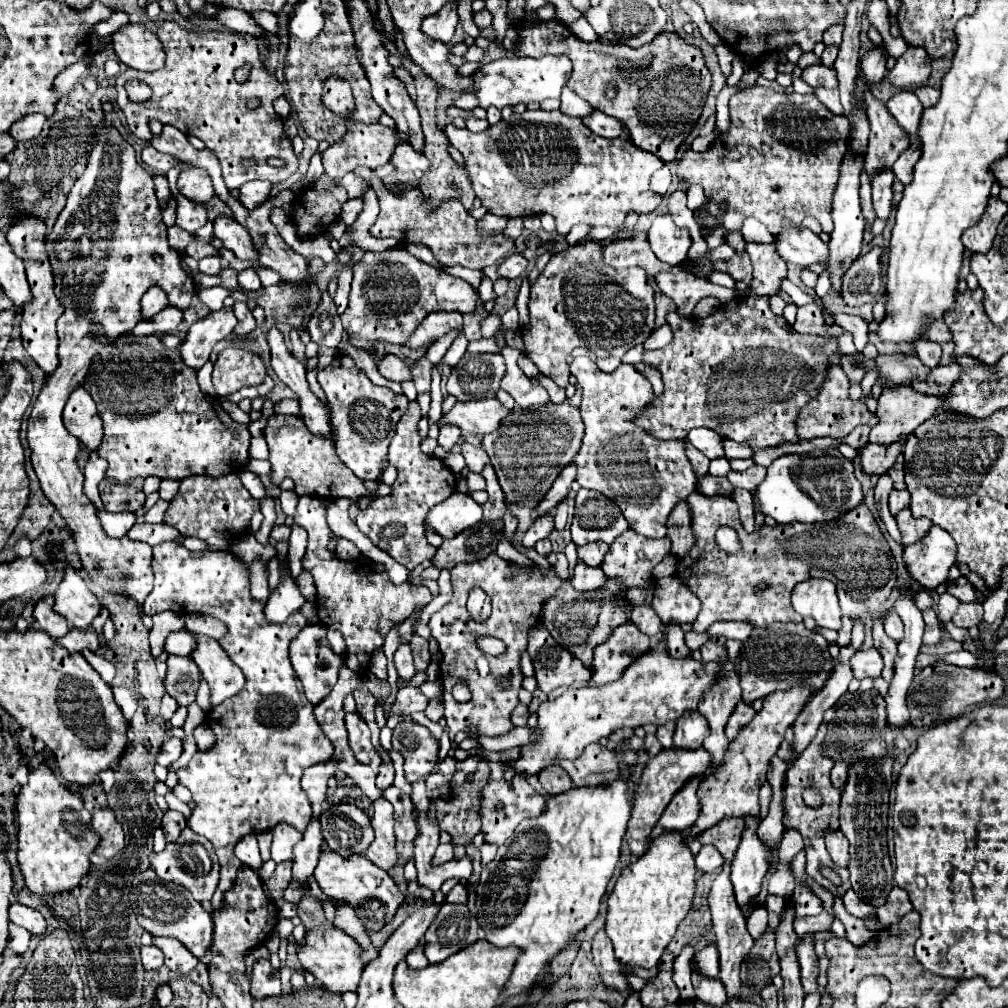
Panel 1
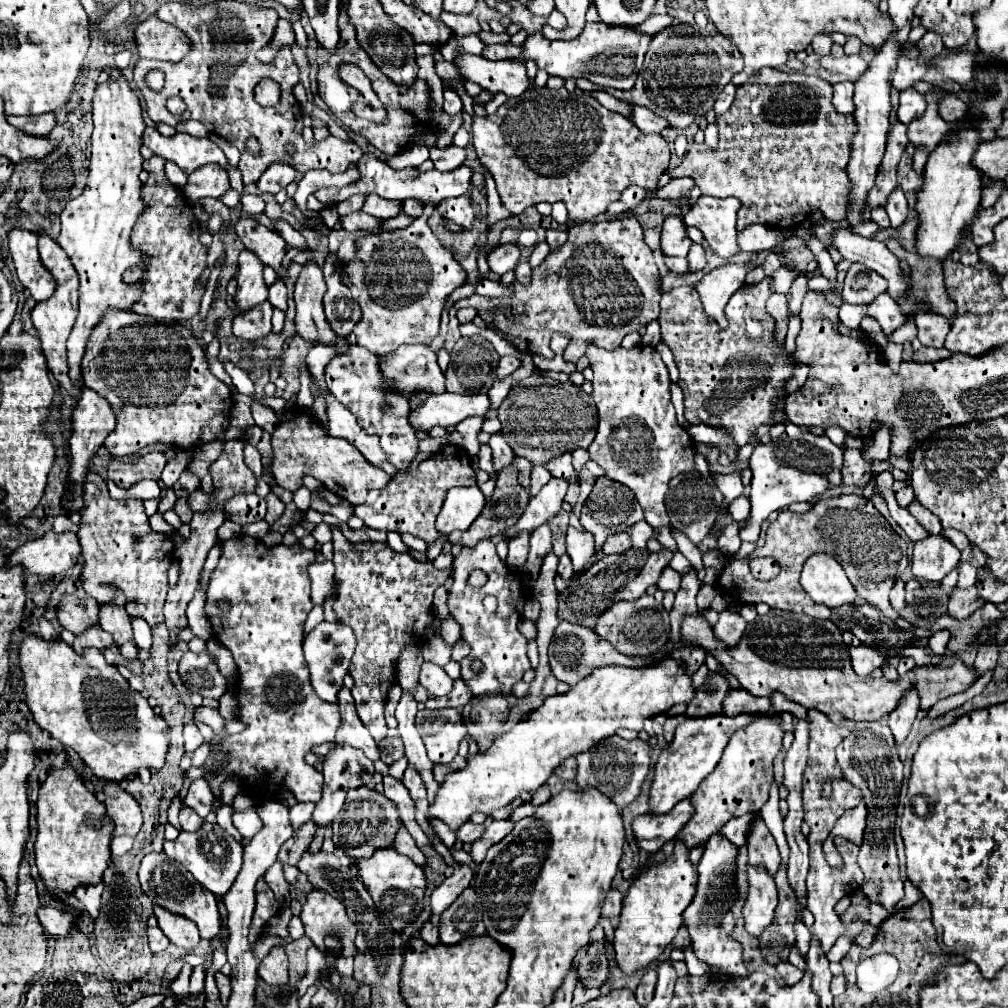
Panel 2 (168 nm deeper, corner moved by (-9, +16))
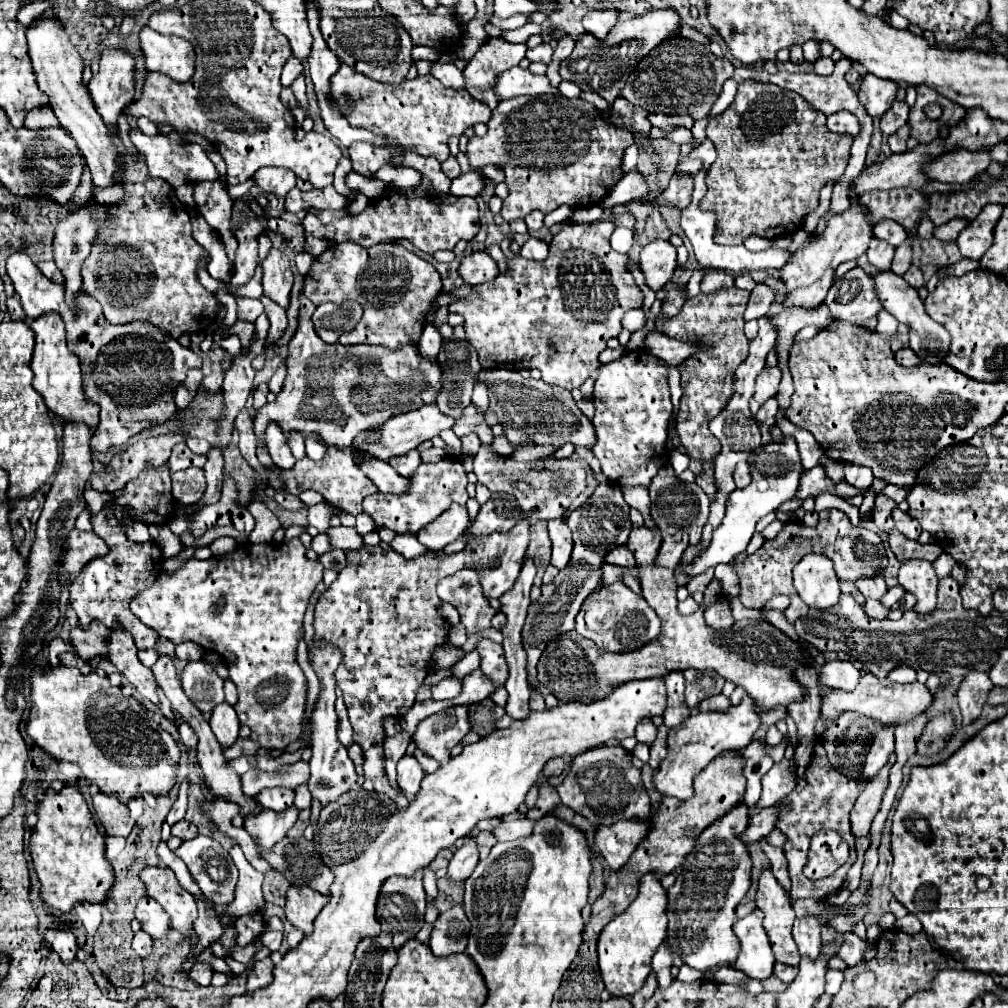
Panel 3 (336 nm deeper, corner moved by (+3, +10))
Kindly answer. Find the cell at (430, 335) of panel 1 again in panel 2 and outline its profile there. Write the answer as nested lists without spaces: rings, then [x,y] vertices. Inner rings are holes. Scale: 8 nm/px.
[[[626,216],[622,220],[610,220],[610,228],[592,222],[572,226],[568,242],[552,250],[546,260],[532,270],[532,284],[520,286],[516,282],[514,296],[484,298],[474,294],[458,300],[456,308],[476,308],[488,328],[494,328],[496,316],[506,316],[508,328],[500,332],[502,338],[544,358],[554,358],[550,348],[552,334],[566,334],[570,336],[570,344],[564,350],[564,360],[578,362],[586,352],[588,340],[594,340],[600,348],[614,350],[626,334],[638,332],[650,320],[656,320],[662,298],[662,290],[656,288],[658,284],[660,272],[654,264],[652,250],[644,242],[642,226],[634,216]],[[592,332],[608,334],[592,336]]]

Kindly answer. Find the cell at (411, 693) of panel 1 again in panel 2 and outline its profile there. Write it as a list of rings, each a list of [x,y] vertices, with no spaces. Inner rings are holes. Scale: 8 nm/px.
[[[424,662],[424,666],[422,666],[420,684],[432,696],[446,696],[452,690],[452,678],[448,678],[440,666],[430,664],[430,662]]]

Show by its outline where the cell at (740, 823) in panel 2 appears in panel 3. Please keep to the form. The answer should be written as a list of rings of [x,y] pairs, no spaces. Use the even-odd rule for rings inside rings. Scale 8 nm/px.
[[[774,806],[772,808],[766,808],[766,810],[760,810],[758,814],[752,816],[748,830],[740,838],[746,844],[758,842],[760,838],[766,838],[776,828],[776,814],[780,814],[780,810],[776,810]]]

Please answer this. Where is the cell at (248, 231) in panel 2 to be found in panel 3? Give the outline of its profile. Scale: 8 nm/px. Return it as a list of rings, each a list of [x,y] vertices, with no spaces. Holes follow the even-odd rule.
[[[272,248],[268,258],[262,262],[262,270],[264,270],[262,278],[264,296],[268,296],[286,310],[290,304],[290,290],[294,284],[294,274],[288,256],[282,250]]]

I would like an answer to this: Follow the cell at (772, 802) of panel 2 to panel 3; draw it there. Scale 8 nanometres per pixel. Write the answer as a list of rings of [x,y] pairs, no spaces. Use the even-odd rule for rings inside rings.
[[[752,742],[744,752],[744,776],[748,780],[744,802],[750,806],[750,812],[756,812],[756,802],[760,798],[760,780],[772,768],[772,758],[766,754],[762,742]]]

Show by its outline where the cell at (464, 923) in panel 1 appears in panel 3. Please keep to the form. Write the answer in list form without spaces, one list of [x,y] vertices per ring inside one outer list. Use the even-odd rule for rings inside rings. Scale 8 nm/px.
[[[454,906],[448,912],[442,912],[434,922],[434,930],[430,936],[430,948],[436,956],[450,956],[466,950],[470,922],[464,914],[462,906]]]

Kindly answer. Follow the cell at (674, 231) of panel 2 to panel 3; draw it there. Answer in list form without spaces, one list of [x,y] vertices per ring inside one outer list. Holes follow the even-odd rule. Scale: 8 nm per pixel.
[[[652,240],[640,252],[640,270],[652,292],[660,292],[670,282],[676,266],[676,248],[666,240]]]

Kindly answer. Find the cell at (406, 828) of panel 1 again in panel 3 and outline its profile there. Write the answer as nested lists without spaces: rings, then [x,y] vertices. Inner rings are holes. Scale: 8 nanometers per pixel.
[[[406,754],[398,762],[398,786],[406,792],[408,800],[412,800],[418,794],[422,778],[424,778],[424,770],[420,768],[418,760],[414,758],[414,754]]]

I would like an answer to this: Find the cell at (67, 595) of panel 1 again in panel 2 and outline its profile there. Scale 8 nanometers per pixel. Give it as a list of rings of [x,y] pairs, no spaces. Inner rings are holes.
[[[116,592],[116,600],[112,604],[100,604],[100,626],[114,636],[114,642],[120,646],[122,656],[134,660],[138,658],[138,650],[132,638],[130,616],[126,614],[124,604],[126,596],[122,592]]]

